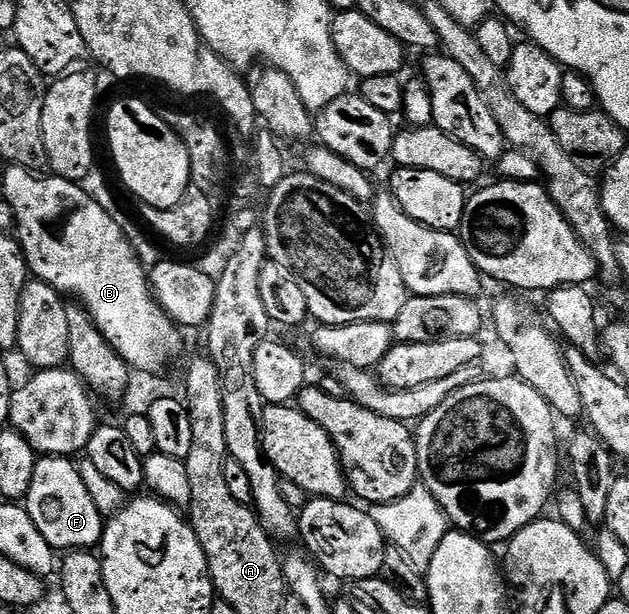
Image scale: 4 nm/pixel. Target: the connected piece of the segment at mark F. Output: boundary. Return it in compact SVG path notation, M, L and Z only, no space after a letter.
M38 456L35 475L31 479L29 494L23 498L23 504L35 527L39 527L43 539L51 543L54 551L93 551L100 546L107 521L99 507L95 507L76 460Z

